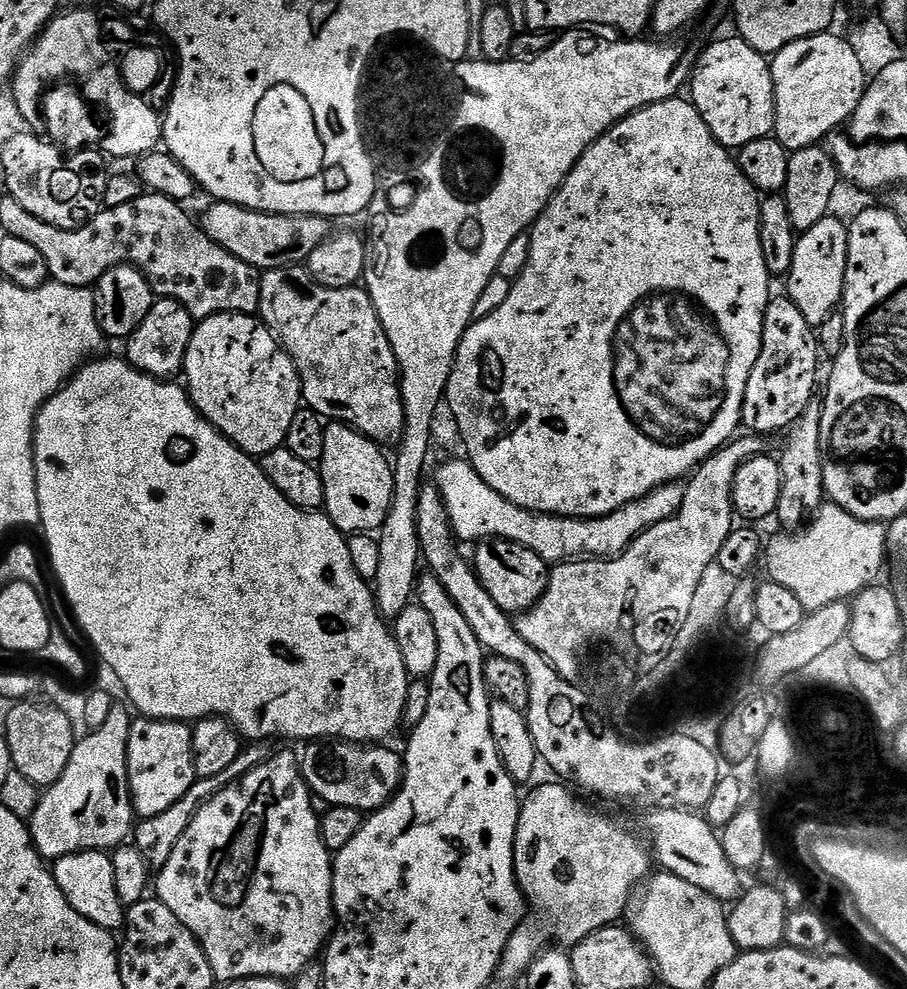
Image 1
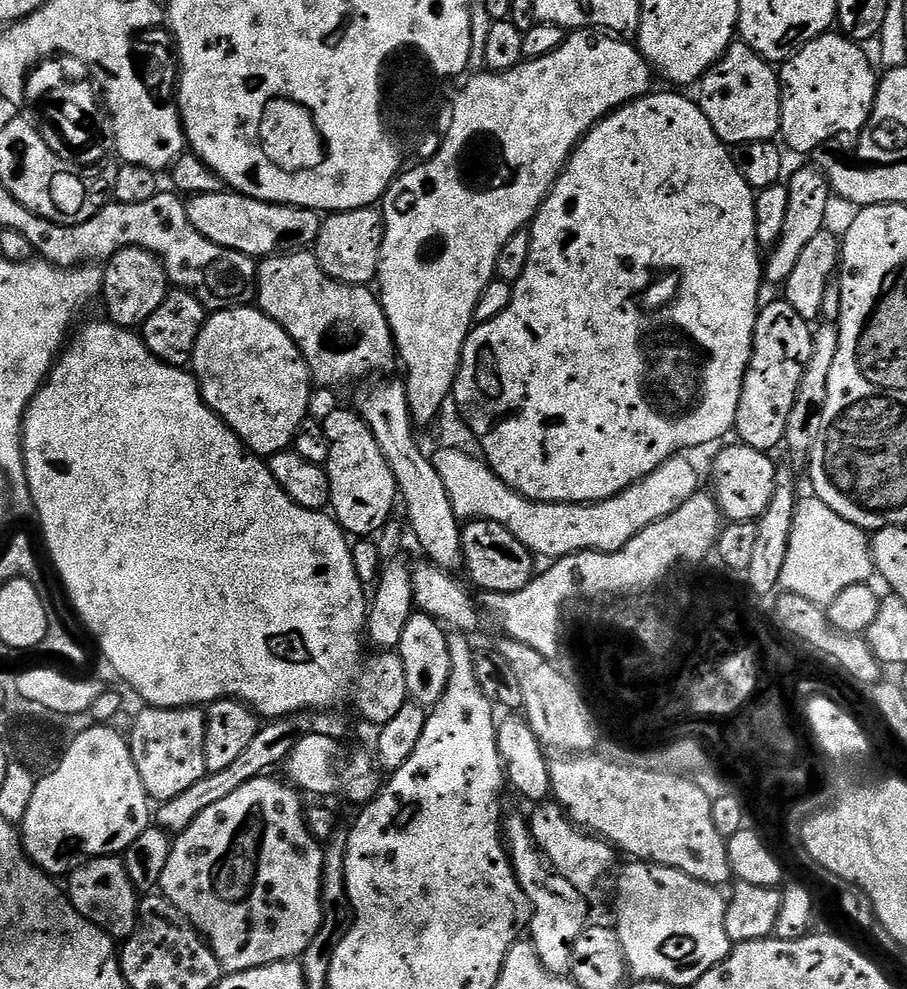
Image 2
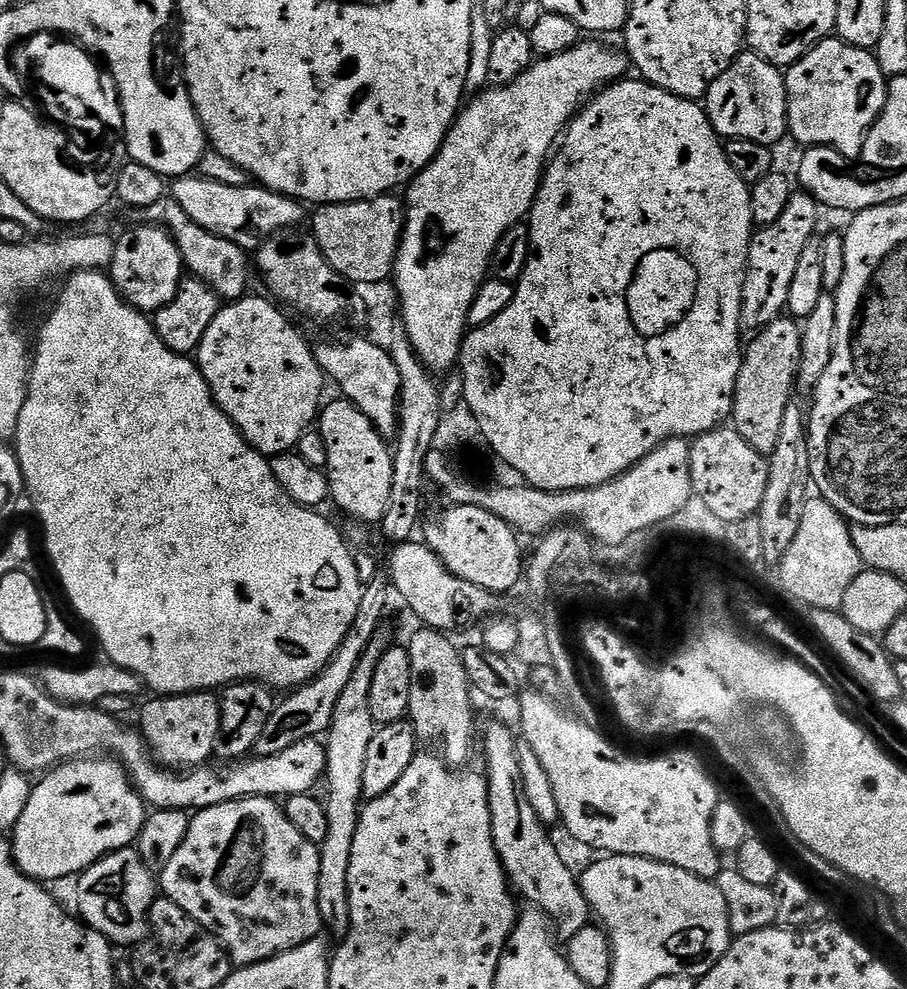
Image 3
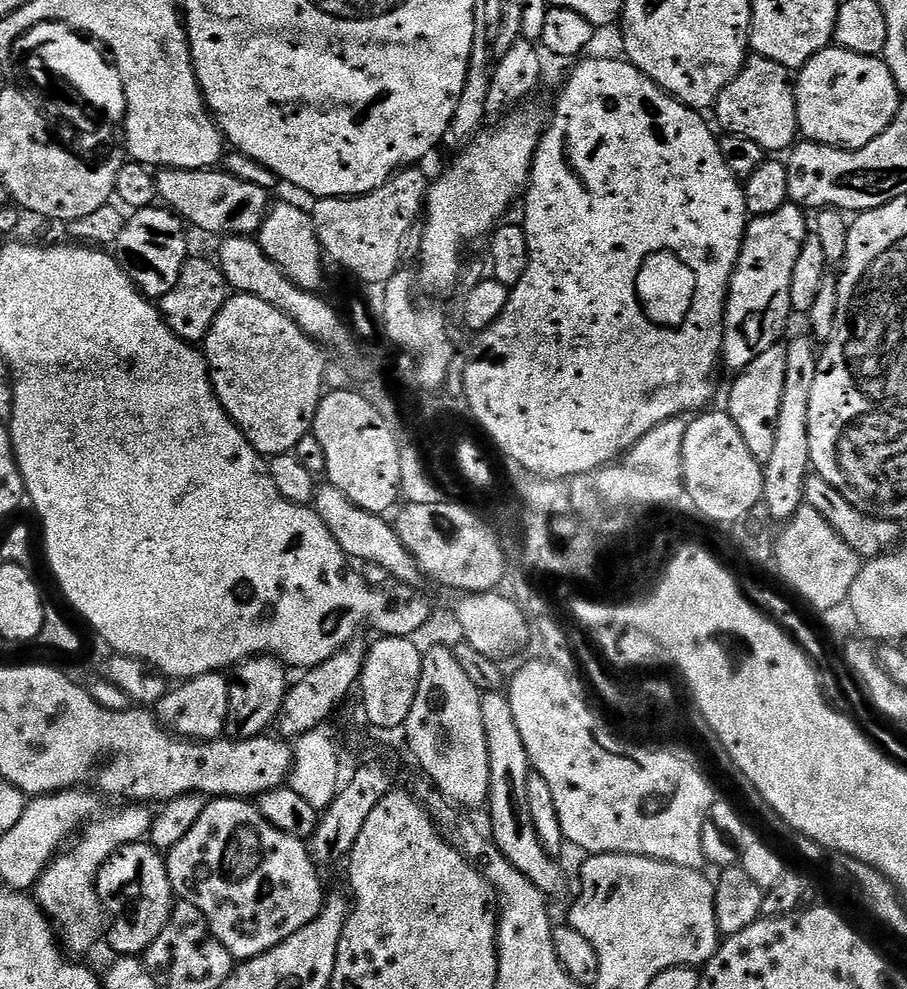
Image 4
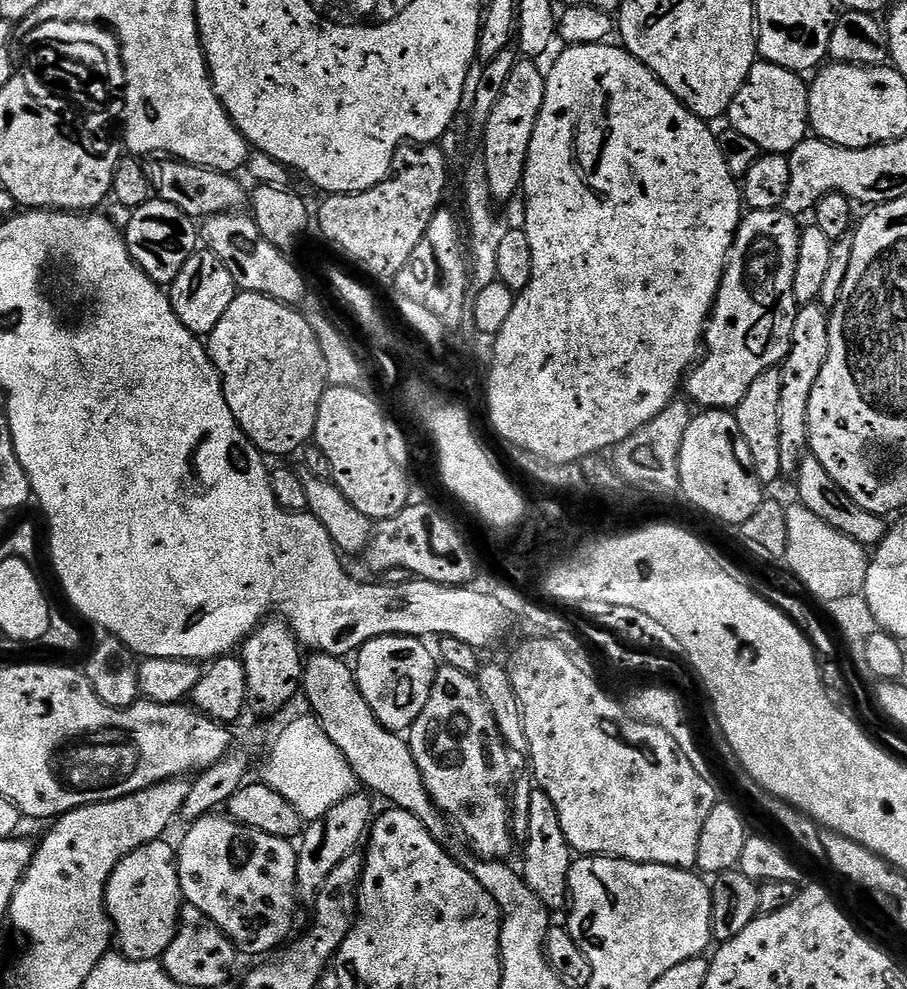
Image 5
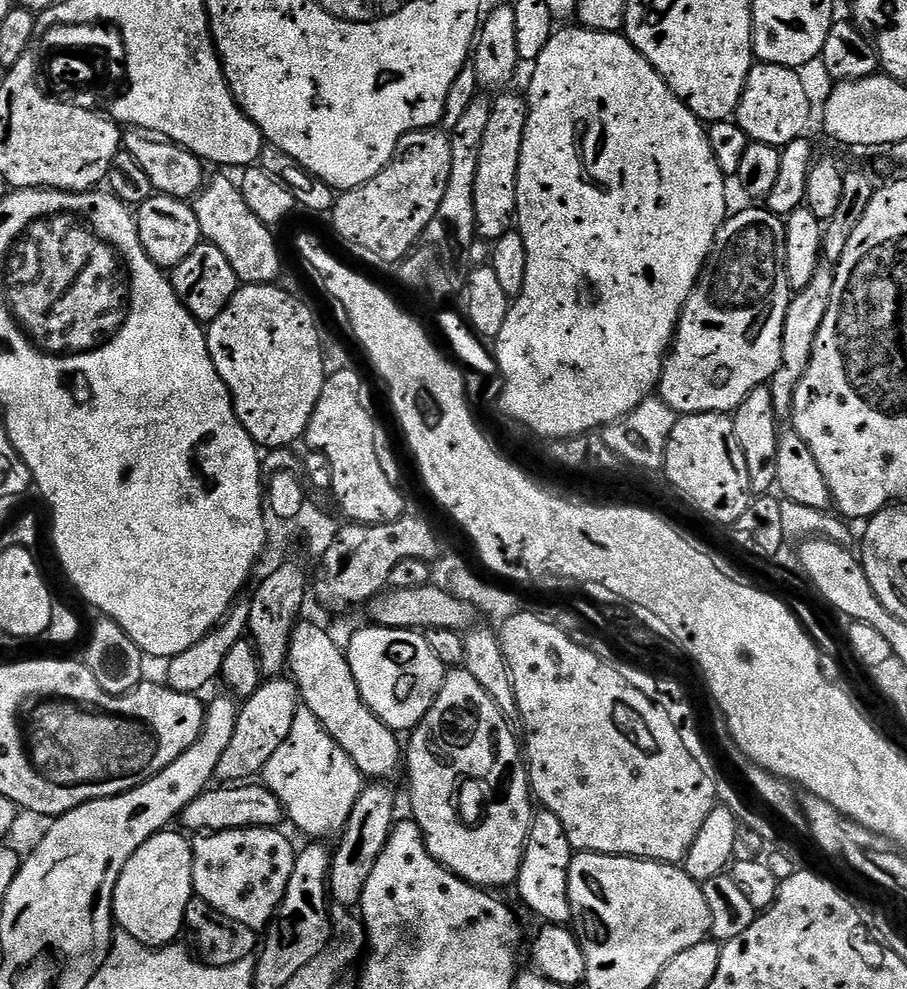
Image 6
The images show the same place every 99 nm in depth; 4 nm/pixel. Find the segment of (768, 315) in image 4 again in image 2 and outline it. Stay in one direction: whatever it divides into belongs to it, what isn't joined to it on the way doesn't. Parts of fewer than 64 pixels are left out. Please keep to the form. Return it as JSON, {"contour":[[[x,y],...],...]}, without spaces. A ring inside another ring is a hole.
{"contour":[[[815,166],[800,168],[792,177],[787,177],[786,183],[790,194],[790,206],[786,209],[786,223],[782,226],[780,241],[767,253],[766,263],[762,268],[762,276],[776,286],[783,285],[790,278],[790,273],[798,262],[798,254],[806,250],[806,246],[814,238],[814,234],[825,231],[824,215],[828,212],[828,196],[830,189],[828,179]]]}

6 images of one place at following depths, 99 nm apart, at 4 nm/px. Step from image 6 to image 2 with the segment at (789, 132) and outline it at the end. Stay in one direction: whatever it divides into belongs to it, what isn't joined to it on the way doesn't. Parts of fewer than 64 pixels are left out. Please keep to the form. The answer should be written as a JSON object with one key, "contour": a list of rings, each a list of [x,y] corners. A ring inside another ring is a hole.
{"contour":[[[733,42],[723,58],[698,81],[698,103],[718,138],[729,146],[777,139],[780,131],[780,77],[749,44]]]}

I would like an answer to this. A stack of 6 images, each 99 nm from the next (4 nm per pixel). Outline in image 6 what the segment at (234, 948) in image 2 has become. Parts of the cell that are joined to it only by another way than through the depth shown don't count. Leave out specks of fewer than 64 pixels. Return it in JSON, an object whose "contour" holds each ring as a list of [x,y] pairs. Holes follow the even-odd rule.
{"contour":[[[235,828],[225,832],[197,835],[192,840],[194,854],[192,886],[195,895],[201,900],[210,902],[210,906],[226,914],[228,918],[234,918],[234,922],[242,922],[242,926],[250,926],[257,930],[267,929],[269,927],[267,924],[277,919],[280,906],[284,903],[286,886],[290,882],[290,874],[296,861],[297,849],[292,848],[291,842],[282,833],[283,831],[275,828]]]}

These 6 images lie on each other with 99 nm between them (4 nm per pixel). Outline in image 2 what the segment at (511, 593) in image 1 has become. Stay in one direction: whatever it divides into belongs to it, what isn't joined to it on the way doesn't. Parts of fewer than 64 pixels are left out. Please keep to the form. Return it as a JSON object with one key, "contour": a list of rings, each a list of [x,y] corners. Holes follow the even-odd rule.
{"contour":[[[470,520],[463,525],[462,550],[464,551],[464,568],[468,572],[467,579],[477,589],[484,588],[489,592],[517,592],[522,590],[532,580],[534,569],[534,557],[510,530],[498,526],[498,522],[486,522],[485,520]]]}

